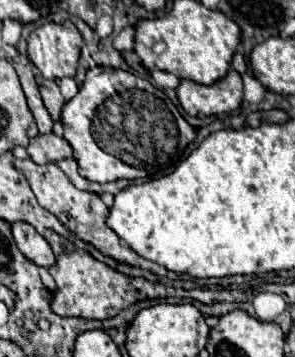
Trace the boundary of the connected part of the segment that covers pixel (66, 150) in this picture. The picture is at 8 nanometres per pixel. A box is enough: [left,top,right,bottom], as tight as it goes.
[27,132,71,164]

